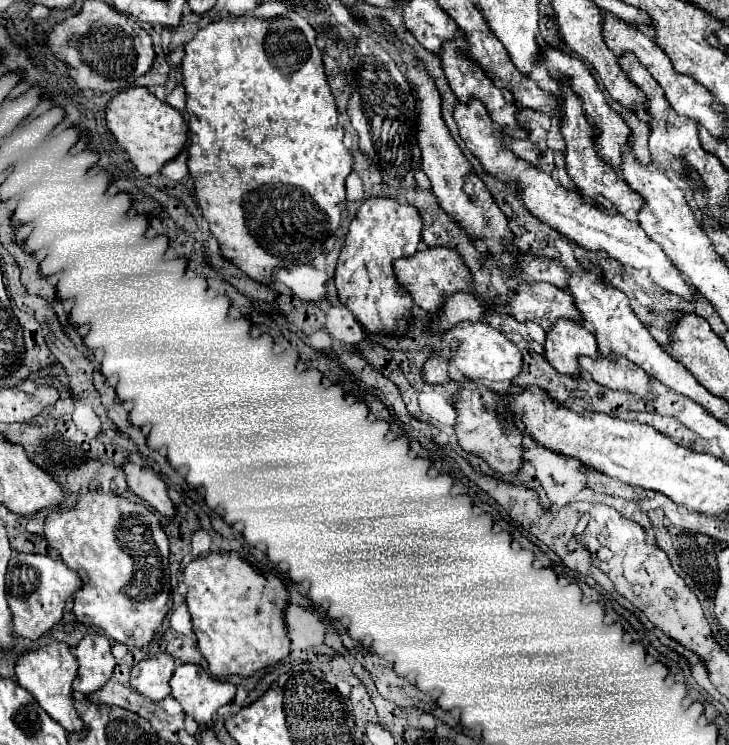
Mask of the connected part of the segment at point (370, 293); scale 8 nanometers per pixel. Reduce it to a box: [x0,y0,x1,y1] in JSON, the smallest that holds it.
[335,196,421,334]

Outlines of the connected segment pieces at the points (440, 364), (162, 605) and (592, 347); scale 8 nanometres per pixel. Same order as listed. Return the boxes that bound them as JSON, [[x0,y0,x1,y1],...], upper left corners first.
[[423,354,449,382],[45,490,173,646],[545,320,597,376]]

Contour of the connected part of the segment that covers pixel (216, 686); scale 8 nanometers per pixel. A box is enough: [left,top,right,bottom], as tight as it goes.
[171,664,235,726]

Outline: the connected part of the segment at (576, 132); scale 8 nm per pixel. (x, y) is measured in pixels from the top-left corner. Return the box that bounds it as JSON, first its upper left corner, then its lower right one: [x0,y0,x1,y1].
[559,78,641,212]

